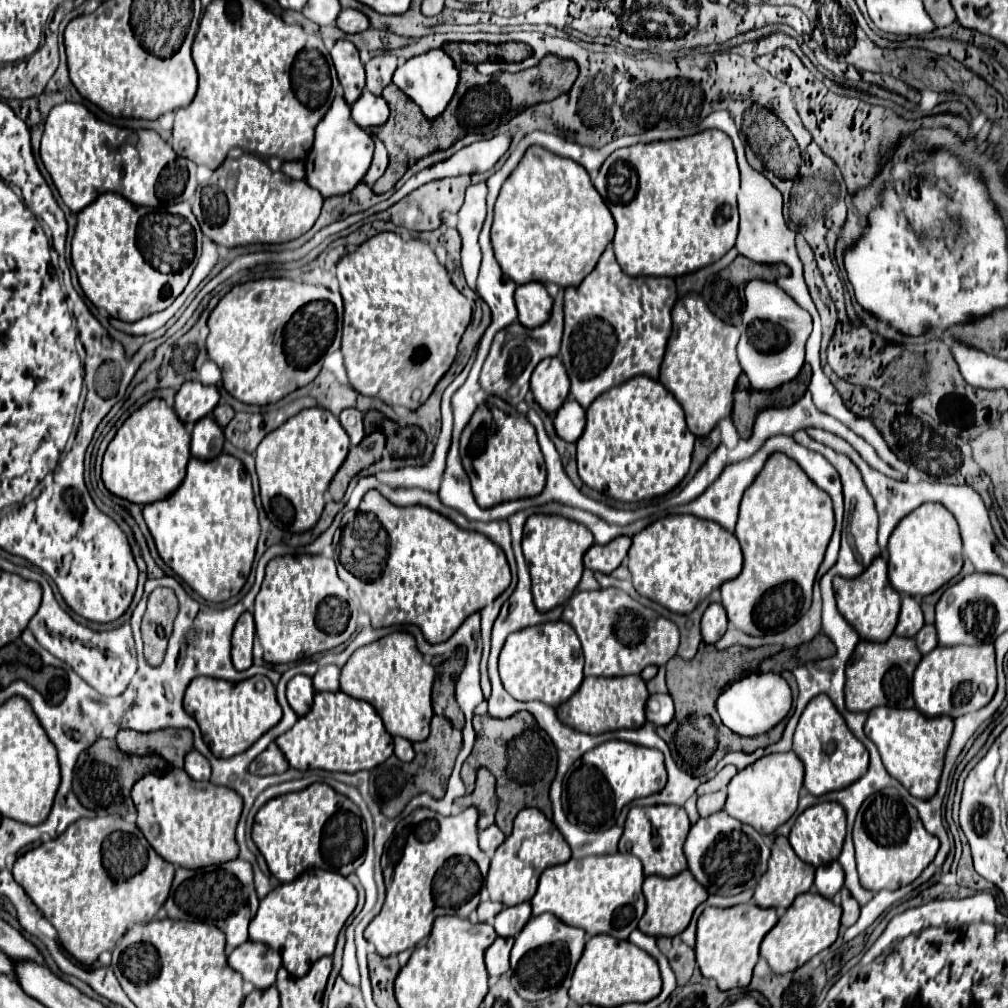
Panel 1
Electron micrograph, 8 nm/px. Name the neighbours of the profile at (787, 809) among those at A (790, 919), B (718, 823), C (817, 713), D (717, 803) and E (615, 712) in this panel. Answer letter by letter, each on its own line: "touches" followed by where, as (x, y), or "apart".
A: apart
B: touches (742, 821)
C: touches (802, 764)
D: touches (725, 800)
E: apart

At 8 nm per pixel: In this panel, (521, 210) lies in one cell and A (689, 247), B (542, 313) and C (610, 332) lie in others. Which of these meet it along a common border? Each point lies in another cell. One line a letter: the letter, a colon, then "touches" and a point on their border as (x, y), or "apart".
A: touches (608, 209)
B: touches (532, 281)
C: touches (590, 271)

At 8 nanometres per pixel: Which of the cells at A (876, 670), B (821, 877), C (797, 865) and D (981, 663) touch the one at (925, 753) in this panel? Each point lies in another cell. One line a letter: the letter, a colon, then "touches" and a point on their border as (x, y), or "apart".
A: touches (890, 706)
B: apart
C: apart
D: touches (933, 716)

